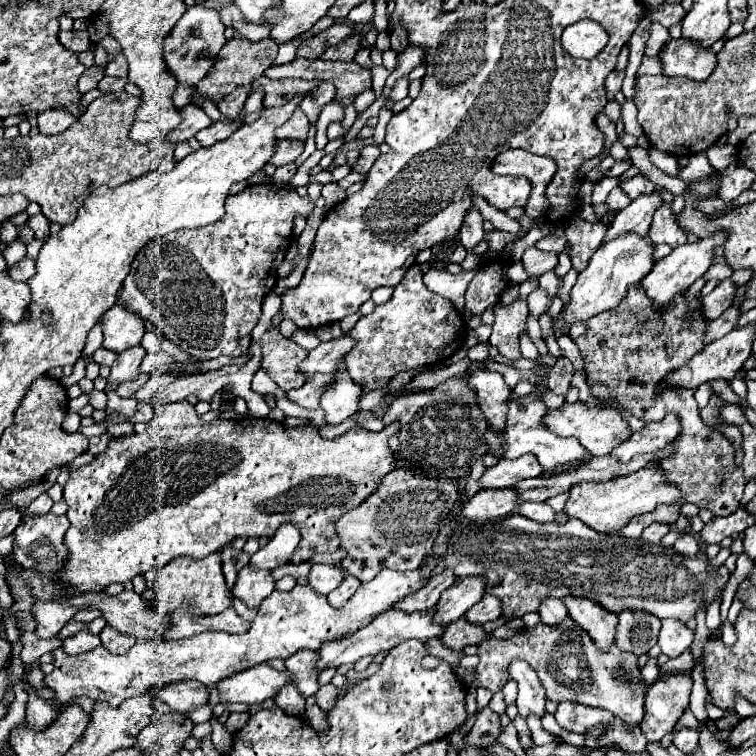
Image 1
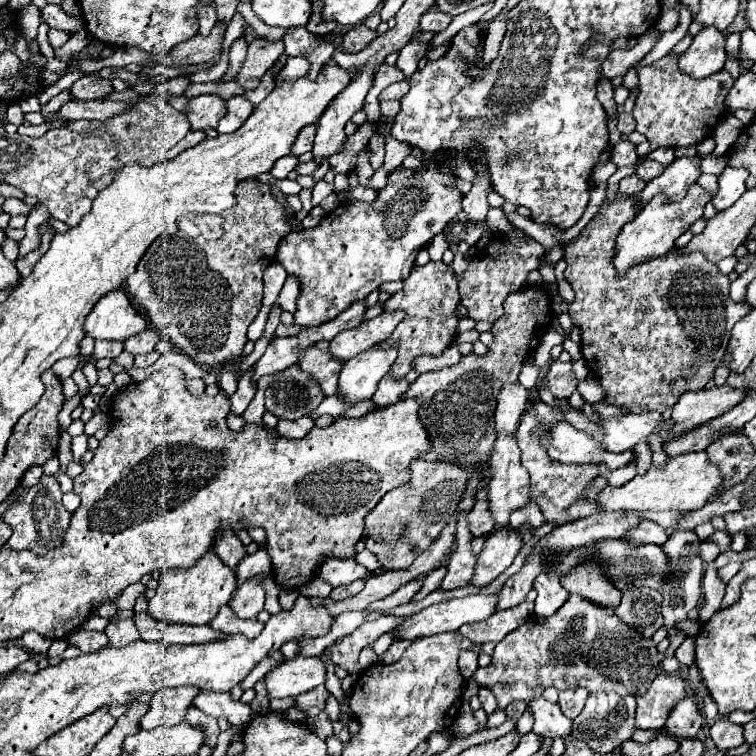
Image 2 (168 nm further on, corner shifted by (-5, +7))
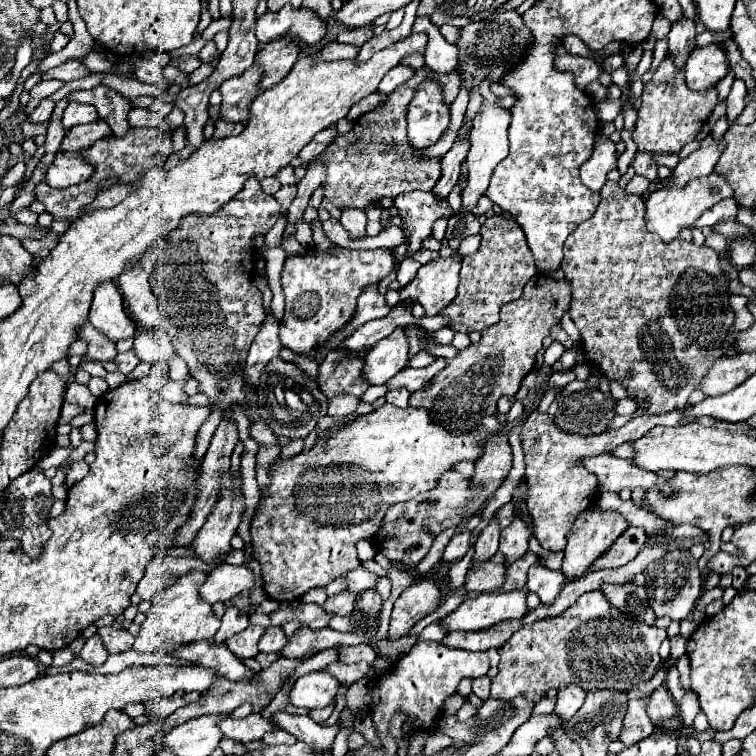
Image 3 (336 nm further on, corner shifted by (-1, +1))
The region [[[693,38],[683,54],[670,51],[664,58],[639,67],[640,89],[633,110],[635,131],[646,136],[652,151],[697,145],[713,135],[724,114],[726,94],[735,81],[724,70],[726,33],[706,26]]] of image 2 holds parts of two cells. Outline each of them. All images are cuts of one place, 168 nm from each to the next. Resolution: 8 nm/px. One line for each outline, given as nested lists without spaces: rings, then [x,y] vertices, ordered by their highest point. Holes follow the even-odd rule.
[[[706,26],[693,36],[694,41],[679,55],[678,67],[683,74],[697,80],[717,74],[724,69],[726,33],[716,27]]]
[[[670,51],[664,58],[639,67],[640,89],[633,110],[635,131],[646,136],[652,151],[658,148],[694,146],[711,137],[724,114],[726,94],[735,81],[724,69],[697,80],[683,74],[678,63],[678,53]]]

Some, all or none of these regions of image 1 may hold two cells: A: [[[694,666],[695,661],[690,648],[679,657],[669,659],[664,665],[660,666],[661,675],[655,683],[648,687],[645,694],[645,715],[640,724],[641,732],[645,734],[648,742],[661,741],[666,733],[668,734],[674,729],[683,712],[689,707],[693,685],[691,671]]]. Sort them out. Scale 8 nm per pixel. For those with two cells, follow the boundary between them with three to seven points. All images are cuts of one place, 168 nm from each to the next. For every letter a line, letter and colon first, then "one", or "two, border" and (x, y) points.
A: two, border (661, 674), (667, 672), (688, 672), (690, 674)

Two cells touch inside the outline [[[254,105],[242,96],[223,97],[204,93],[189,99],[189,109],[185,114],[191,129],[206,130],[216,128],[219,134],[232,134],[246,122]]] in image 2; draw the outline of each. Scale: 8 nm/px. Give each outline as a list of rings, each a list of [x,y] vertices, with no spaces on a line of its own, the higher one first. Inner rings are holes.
[[[204,93],[189,99],[189,109],[185,114],[191,129],[206,130],[217,128],[227,113],[225,99],[216,94]]]
[[[242,96],[229,97],[225,99],[227,113],[220,120],[216,130],[219,134],[232,134],[240,128],[241,124],[246,122],[254,105]]]

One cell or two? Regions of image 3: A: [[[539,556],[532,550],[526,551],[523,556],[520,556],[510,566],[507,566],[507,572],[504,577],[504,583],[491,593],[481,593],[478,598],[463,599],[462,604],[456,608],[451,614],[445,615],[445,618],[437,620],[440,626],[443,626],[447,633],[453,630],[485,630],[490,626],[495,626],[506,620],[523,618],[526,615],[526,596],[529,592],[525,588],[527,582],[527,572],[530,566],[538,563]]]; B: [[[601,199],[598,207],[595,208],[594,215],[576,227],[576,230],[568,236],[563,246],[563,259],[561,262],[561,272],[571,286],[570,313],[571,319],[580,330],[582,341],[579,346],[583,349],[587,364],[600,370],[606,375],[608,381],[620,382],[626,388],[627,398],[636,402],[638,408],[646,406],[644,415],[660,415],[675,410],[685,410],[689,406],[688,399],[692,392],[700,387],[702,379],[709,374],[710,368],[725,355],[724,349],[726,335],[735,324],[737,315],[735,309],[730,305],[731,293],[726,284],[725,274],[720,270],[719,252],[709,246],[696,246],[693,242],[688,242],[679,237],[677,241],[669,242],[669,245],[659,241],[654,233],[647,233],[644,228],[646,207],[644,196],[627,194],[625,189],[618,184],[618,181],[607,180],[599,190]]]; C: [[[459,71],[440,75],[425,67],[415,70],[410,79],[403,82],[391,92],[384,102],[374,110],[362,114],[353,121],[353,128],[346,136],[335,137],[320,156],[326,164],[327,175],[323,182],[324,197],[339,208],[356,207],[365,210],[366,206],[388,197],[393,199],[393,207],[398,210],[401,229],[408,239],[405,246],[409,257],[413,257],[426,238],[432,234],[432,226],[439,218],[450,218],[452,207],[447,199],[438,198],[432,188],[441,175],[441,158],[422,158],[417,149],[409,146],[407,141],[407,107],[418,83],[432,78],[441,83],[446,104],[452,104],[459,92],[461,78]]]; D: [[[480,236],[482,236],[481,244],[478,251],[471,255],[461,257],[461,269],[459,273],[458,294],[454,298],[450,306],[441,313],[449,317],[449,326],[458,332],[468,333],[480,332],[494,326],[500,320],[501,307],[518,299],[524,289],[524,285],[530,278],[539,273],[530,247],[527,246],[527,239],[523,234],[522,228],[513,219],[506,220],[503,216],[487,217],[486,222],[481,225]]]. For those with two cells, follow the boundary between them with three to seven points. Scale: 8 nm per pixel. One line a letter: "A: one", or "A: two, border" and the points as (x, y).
A: two, border (524, 588), (508, 591), (493, 592)
B: one
C: two, border (431, 191), (429, 189), (414, 189), (399, 193), (393, 199)
D: one

